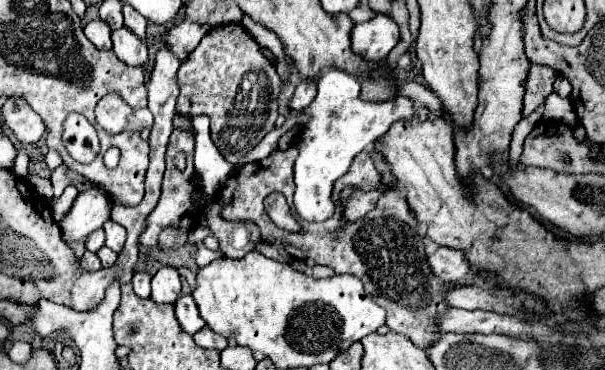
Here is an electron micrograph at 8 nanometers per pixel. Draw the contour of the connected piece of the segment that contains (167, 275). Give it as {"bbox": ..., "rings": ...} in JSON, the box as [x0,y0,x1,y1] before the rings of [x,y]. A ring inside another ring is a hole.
{"bbox":[151,266,181,304],"rings":[[[163,266],[155,276],[153,276],[153,292],[151,300],[157,304],[173,304],[181,296],[181,276],[177,268]]]}

